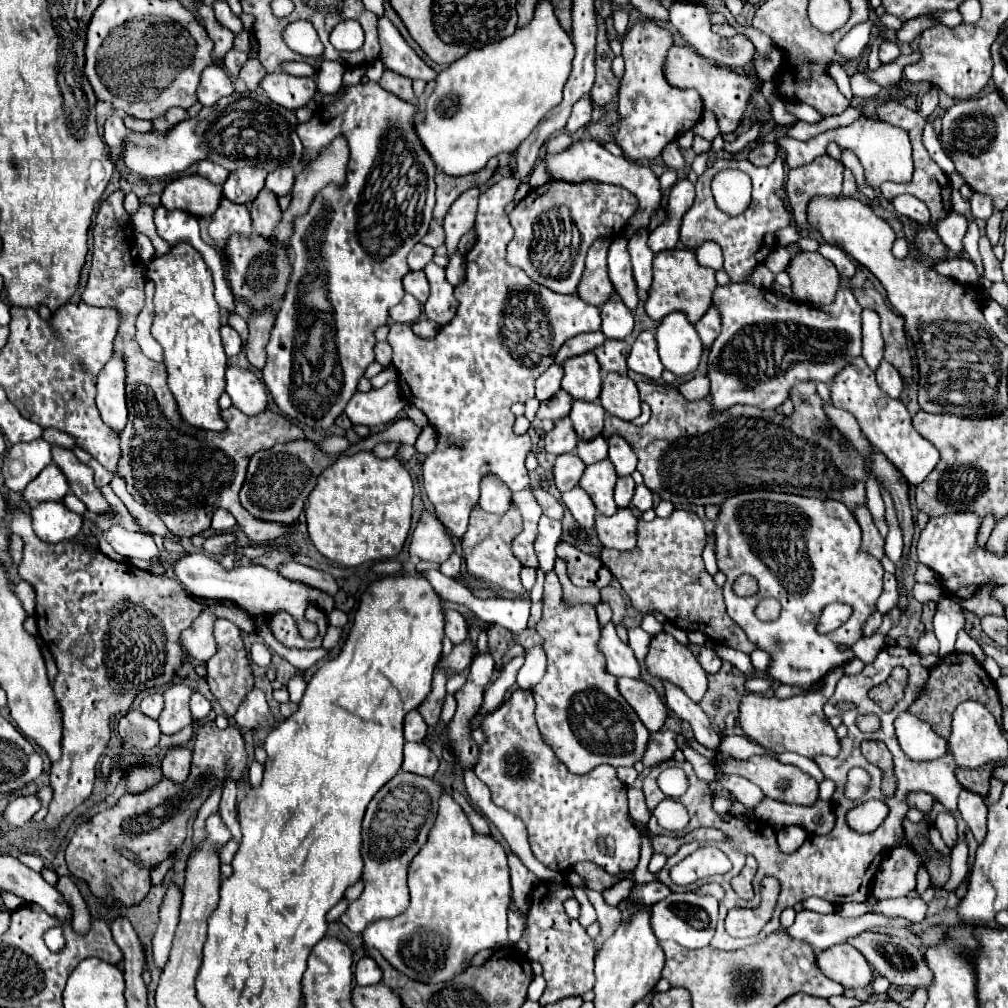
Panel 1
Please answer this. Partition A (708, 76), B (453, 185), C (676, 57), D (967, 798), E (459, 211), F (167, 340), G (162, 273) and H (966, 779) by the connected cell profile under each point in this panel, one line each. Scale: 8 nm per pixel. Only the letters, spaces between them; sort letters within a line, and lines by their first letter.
A C
B
D
E
F G
H

